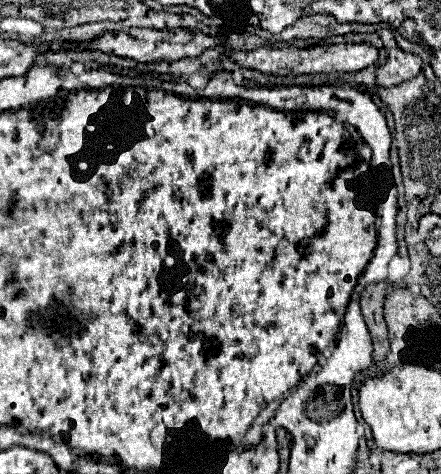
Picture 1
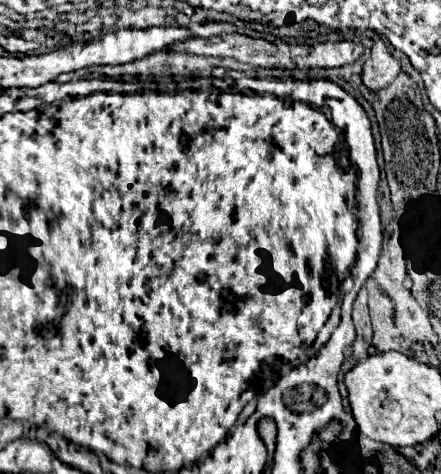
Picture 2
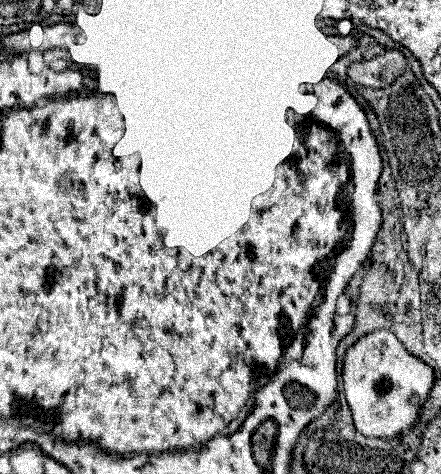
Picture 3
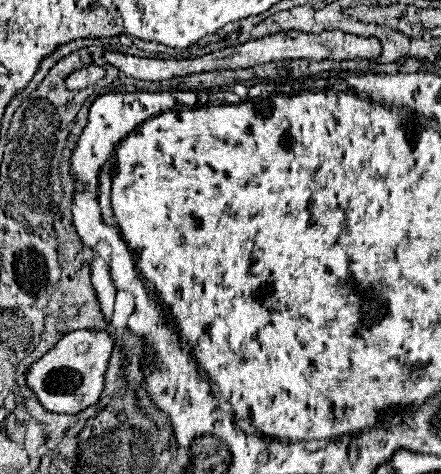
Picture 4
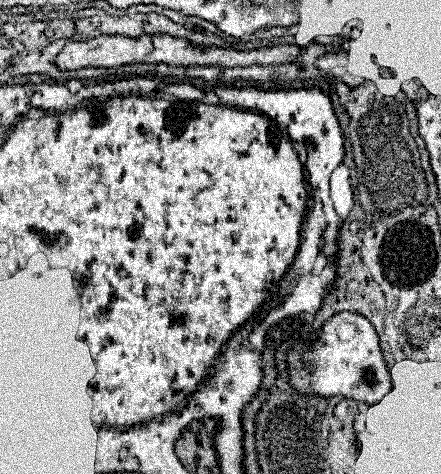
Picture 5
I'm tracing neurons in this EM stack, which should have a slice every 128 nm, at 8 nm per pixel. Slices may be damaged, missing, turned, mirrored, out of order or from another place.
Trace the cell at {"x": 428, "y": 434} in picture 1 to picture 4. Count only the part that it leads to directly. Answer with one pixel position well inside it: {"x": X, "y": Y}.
{"x": 68, "y": 376}

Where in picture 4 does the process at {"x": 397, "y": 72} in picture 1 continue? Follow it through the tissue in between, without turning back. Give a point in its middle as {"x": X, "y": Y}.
{"x": 89, "y": 75}

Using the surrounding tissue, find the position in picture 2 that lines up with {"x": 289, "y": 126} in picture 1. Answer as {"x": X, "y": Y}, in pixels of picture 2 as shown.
{"x": 289, "y": 113}

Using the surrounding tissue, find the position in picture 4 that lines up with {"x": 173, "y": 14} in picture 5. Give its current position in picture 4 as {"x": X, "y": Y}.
{"x": 267, "y": 13}

